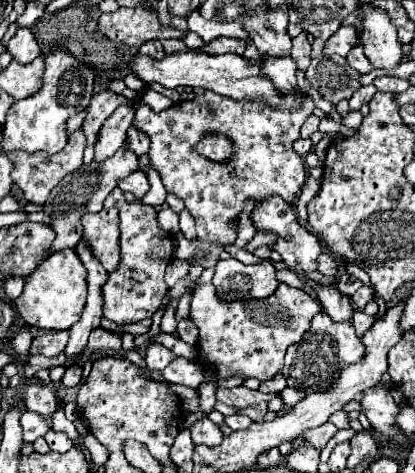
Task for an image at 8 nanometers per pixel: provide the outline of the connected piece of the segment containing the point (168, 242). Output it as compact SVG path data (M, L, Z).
M120 188L104 200L104 206L116 206L120 210L120 266L110 272L104 284L104 318L122 326L138 322L142 318L152 318L160 308L162 298L168 292L164 282L164 270L174 254L174 236L156 224L156 210L140 202L126 202Z

